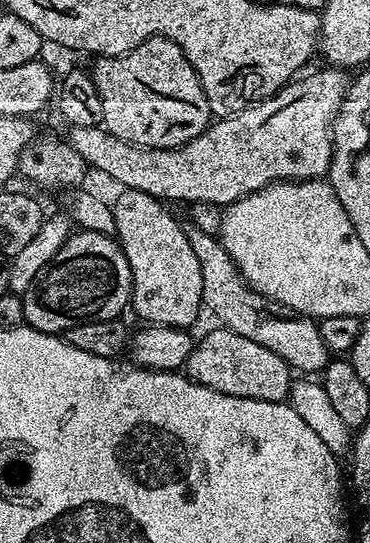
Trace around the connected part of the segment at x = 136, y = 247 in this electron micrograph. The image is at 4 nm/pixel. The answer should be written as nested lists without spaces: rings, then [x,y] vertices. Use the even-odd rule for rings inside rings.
[[[124,189],[117,195],[116,201],[111,202],[112,214],[114,215],[114,223],[116,224],[115,238],[120,243],[120,249],[126,255],[126,259],[130,263],[130,275],[132,276],[132,300],[131,308],[136,308],[136,313],[141,317],[141,322],[148,325],[169,325],[175,329],[188,329],[196,321],[196,316],[202,313],[204,296],[202,295],[202,267],[198,267],[198,259],[194,256],[194,247],[190,247],[190,239],[186,239],[184,234],[184,225],[176,222],[176,217],[171,213],[169,206],[158,200],[157,197],[146,195],[146,191],[134,191],[133,189]]]

